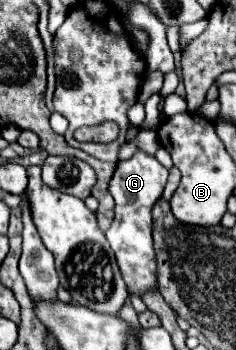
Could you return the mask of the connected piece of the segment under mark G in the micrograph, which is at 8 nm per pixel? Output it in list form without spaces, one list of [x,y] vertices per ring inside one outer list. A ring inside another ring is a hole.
[[[136,152],[130,160],[122,160],[116,164],[114,176],[110,180],[110,194],[116,202],[116,216],[112,226],[106,232],[106,238],[116,254],[118,268],[126,282],[130,296],[142,296],[146,292],[158,290],[156,278],[156,252],[152,244],[152,206],[160,200],[162,190],[166,186],[168,170],[150,154]]]

